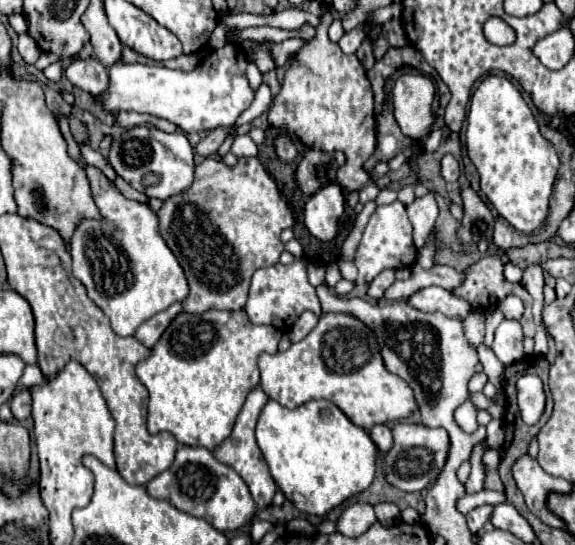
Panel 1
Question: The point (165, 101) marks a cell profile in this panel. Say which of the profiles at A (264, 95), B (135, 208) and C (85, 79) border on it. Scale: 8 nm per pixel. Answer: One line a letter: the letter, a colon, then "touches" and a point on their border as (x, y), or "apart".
A: touches (242, 112)
B: apart
C: touches (107, 82)

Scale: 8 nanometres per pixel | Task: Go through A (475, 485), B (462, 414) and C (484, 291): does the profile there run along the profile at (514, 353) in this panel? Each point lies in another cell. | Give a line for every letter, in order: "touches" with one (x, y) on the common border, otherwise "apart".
A: apart
B: apart
C: touches (522, 329)

